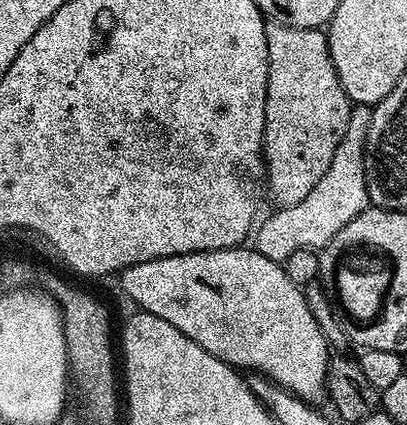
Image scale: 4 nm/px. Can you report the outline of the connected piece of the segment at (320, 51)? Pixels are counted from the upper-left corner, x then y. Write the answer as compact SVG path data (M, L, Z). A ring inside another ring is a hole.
M266 19L267 99L264 116L264 159L266 182L275 206L294 206L314 189L328 171L332 157L344 137L353 104L345 95L332 57L329 55L327 34L321 29L291 28L289 25Z

